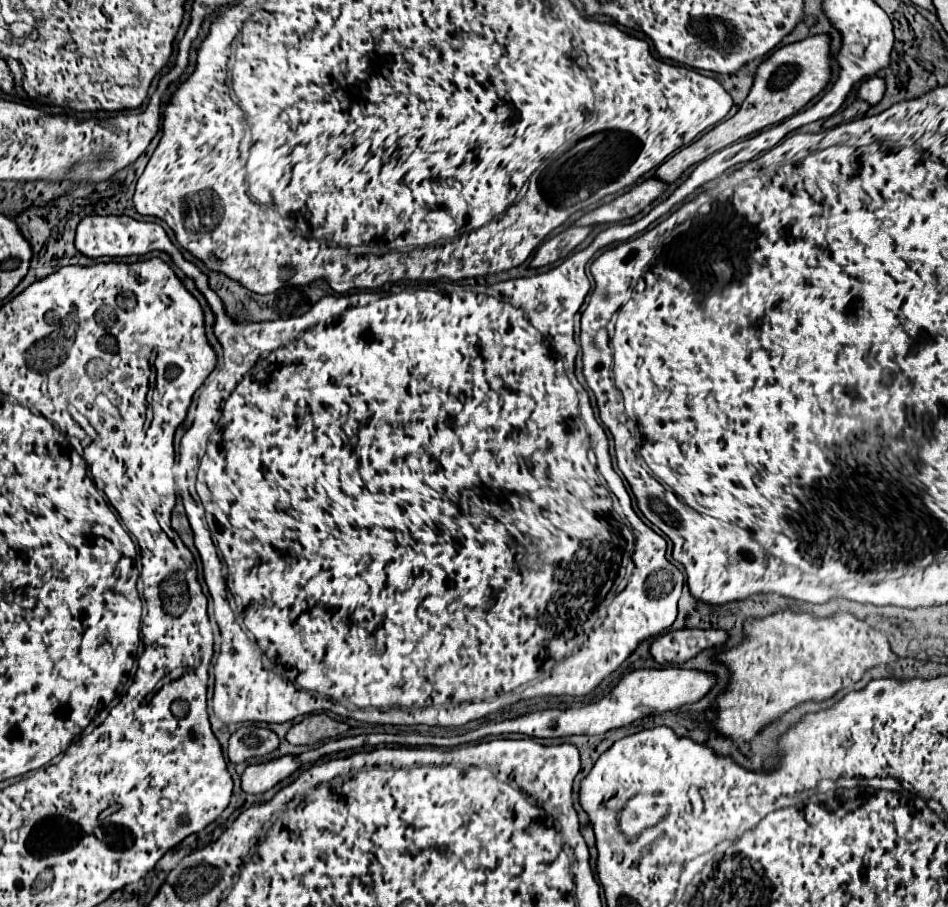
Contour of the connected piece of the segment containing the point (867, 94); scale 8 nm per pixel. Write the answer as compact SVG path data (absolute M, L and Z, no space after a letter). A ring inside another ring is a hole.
M873 76L873 78L869 78L869 80L865 80L865 82L861 84L857 96L873 106L873 104L877 104L877 102L883 98L885 88L887 88L885 80L883 80L881 76Z

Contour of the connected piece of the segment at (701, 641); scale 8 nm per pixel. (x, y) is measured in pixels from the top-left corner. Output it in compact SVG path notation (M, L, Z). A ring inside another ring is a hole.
M677 630L665 632L651 644L651 656L659 664L683 664L701 650L719 648L729 640L727 630Z

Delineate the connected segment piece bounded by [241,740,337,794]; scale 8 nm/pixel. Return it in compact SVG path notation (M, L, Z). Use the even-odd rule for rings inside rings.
M337 740L323 744L315 750L309 750L301 756L283 756L265 764L255 764L255 766L247 766L247 770L241 774L241 788L247 794L263 794L267 790L271 790L275 784L283 782L285 778L289 778L301 764L319 760L325 754L337 752Z

